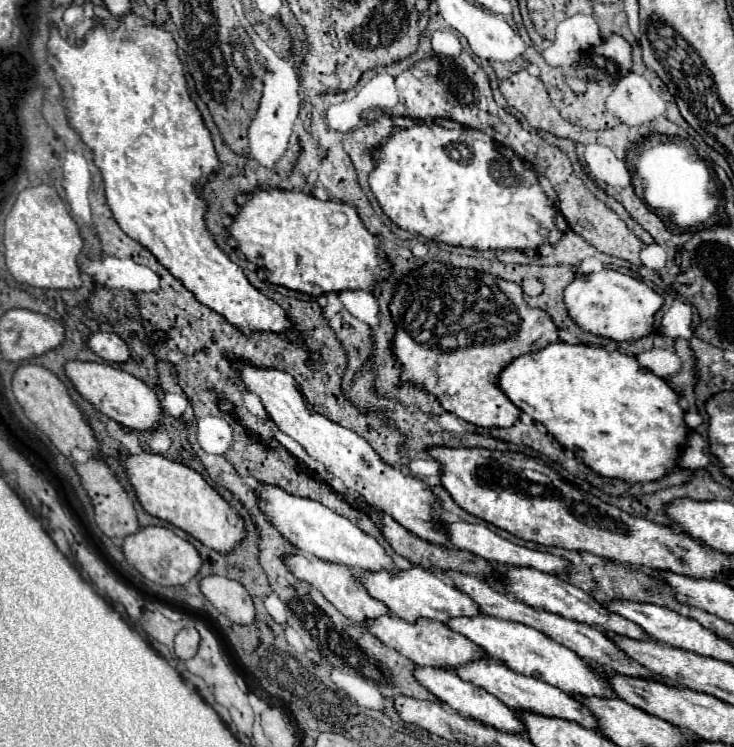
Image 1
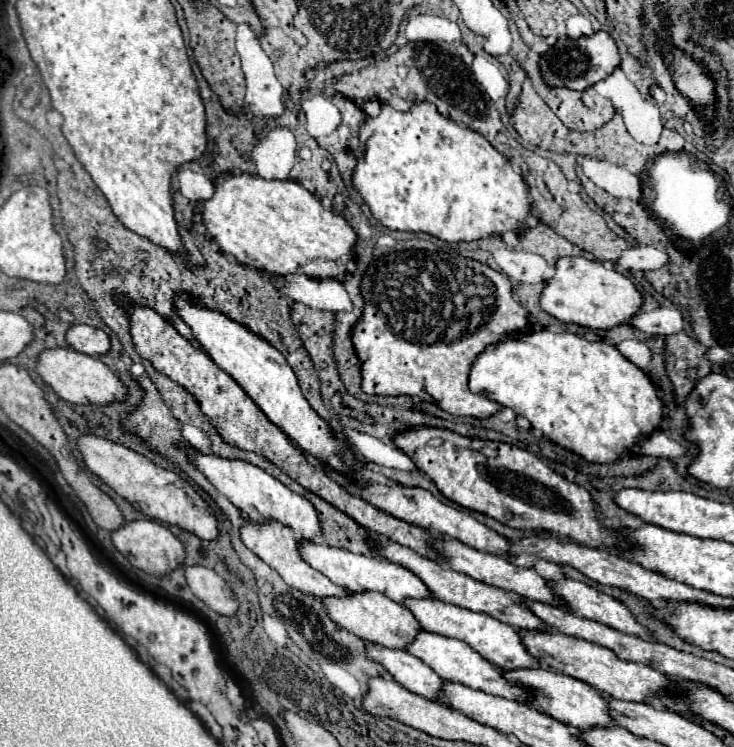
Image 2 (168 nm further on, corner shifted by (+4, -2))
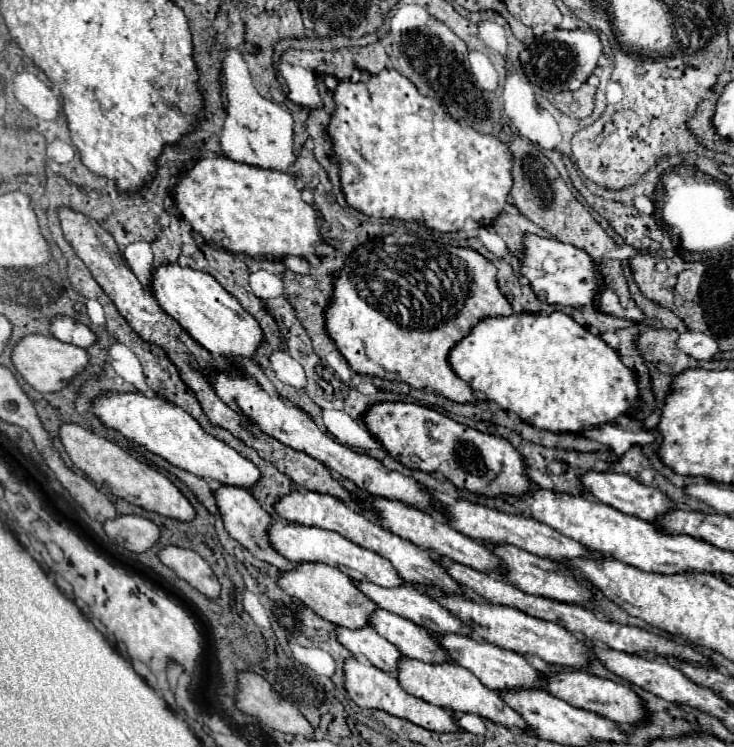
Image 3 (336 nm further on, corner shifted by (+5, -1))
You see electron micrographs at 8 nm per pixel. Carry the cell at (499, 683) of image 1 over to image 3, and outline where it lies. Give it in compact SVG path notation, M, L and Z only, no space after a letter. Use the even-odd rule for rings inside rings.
M377 609L371 617L371 627L409 659L417 659L431 665L453 663L447 649L431 631L405 617L399 617L385 609Z

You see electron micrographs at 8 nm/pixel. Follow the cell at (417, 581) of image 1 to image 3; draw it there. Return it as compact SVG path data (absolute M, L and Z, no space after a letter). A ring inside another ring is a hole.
M275 523L269 529L269 541L271 541L273 549L277 549L289 561L295 561L295 563L323 563L323 565L329 565L329 567L335 567L335 569L343 571L353 581L369 581L369 583L375 583L379 587L399 587L399 585L405 583L401 579L401 575L395 571L395 567L385 557L381 557L379 553L375 553L371 549L363 549L363 547L351 543L349 539L341 537L339 533L327 531L327 529Z

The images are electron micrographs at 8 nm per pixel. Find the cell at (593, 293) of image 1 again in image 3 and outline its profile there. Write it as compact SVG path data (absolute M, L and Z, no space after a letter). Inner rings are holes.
M537 235L525 237L525 257L521 259L521 273L529 279L537 299L549 305L563 307L597 307L599 291L605 285L601 267L583 251L557 239L543 239Z

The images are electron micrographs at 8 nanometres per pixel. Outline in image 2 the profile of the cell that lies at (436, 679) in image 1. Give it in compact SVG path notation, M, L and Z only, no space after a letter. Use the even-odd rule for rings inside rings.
M366 642L366 654L370 660L382 664L394 676L394 680L410 692L428 700L438 700L444 680L430 666L424 666L420 658L408 654L406 650L384 648L374 642Z

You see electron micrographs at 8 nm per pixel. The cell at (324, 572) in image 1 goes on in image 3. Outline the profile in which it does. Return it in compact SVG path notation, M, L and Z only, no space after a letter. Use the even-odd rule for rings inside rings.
M221 487L219 491L215 491L217 497L217 505L219 505L219 513L223 517L225 529L227 533L239 541L251 555L255 555L261 561L267 561L271 565L275 565L279 571L293 571L297 565L289 559L285 559L283 555L279 555L279 551L275 551L269 543L269 527L273 525L273 517L257 503L257 499L251 495L251 491L247 489L239 489L239 487Z

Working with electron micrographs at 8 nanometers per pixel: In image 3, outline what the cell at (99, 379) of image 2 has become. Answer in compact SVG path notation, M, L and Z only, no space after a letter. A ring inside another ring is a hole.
M31 335L23 337L23 341L17 343L13 349L13 363L17 371L23 375L23 379L41 393L55 393L61 391L73 377L77 377L89 363L89 355L85 349L67 345L55 337L45 337L45 335Z

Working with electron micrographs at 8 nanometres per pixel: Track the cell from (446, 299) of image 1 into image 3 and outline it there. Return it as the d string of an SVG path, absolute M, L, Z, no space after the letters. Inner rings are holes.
M389 235L389 237L377 237L367 241L365 245L357 247L345 261L343 273L339 275L339 281L335 283L335 301L331 301L331 309L327 309L327 333L331 333L331 339L335 341L335 345L339 347L339 351L343 353L343 357L349 361L351 369L359 375L369 375L369 377L379 377L379 379L387 379L387 381L401 381L407 383L415 389L431 389L441 393L443 397L455 401L455 403L477 403L479 399L475 397L475 391L455 375L455 371L449 365L449 353L451 349L463 339L467 337L473 327L487 319L487 317L509 317L513 313L511 303L507 301L507 297L501 293L499 285L497 285L497 269L491 261L487 261L483 255L479 255L473 249L463 249L463 247L451 247L451 245L439 245L433 241L425 241L421 237L415 235Z

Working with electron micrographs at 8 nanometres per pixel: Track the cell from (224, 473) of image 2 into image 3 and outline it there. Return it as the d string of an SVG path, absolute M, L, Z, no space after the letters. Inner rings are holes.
M107 393L95 401L93 413L101 419L103 425L117 429L123 437L147 447L149 451L167 459L171 465L181 467L197 477L215 479L223 485L241 489L253 489L255 483L261 481L261 471L253 461L241 457L223 441L207 435L187 411L171 405L165 399L145 397L141 393Z

